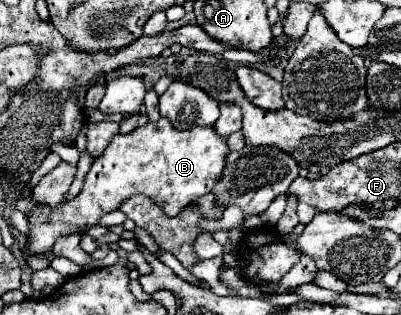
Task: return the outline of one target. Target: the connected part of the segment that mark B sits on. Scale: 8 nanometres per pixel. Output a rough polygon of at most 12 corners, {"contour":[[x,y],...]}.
{"contour":[[165,117],[115,135],[75,199],[29,215],[29,251],[143,193],[169,217],[213,191],[227,137]]}

